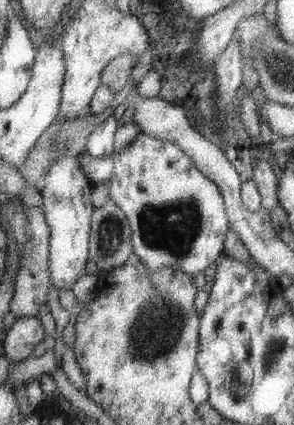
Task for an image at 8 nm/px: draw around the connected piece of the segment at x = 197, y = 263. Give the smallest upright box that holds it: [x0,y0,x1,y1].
[108,133,231,277]

